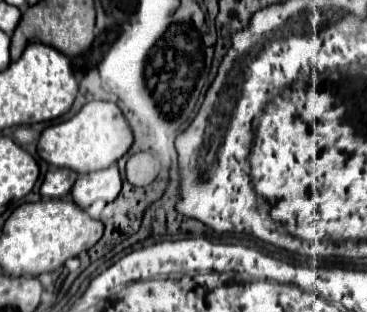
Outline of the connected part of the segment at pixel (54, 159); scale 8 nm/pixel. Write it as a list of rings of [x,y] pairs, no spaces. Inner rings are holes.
[[[87,102],[71,120],[53,124],[41,132],[37,142],[37,154],[57,168],[71,168],[77,174],[89,174],[117,162],[123,154],[127,154],[131,144],[133,132],[117,104]]]

